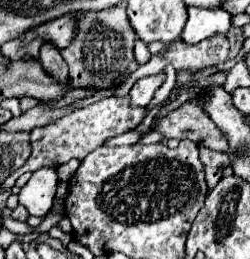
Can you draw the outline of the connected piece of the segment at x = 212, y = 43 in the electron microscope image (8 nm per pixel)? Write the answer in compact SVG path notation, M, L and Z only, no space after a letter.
M214 34L214 36L210 36L210 38L206 38L206 40L198 42L198 44L192 44L192 46L190 46L190 44L184 44L182 40L176 40L174 44L168 44L168 46L170 46L170 48L168 48L168 52L164 52L164 54L156 54L156 56L152 56L152 60L150 60L148 64L144 64L144 66L138 66L138 70L134 70L134 72L128 76L128 80L122 84L122 88L102 90L91 97L73 102L70 104L70 107L74 110L79 110L101 100L102 98L110 96L126 96L126 94L130 92L132 84L134 84L138 78L144 78L144 76L158 74L158 72L162 72L162 70L164 70L168 64L172 64L172 66L174 66L178 72L180 72L180 70L196 72L196 70L204 70L204 68L220 66L220 64L222 64L222 62L228 58L228 48L230 48L230 46L228 46L228 40L226 40L226 36L224 36L224 34Z

